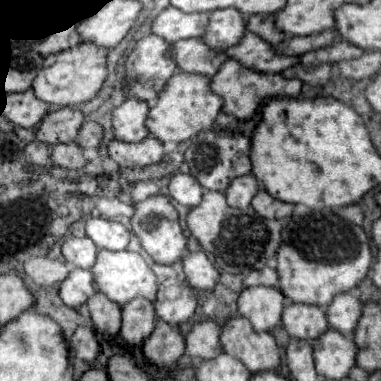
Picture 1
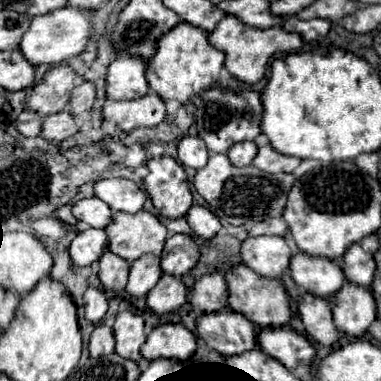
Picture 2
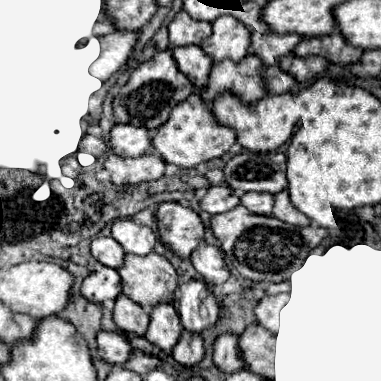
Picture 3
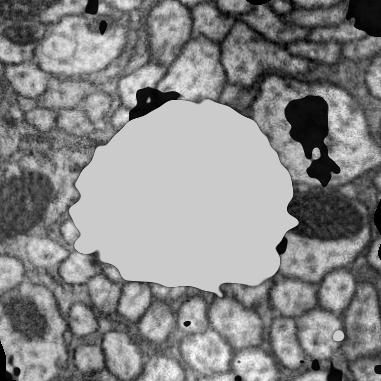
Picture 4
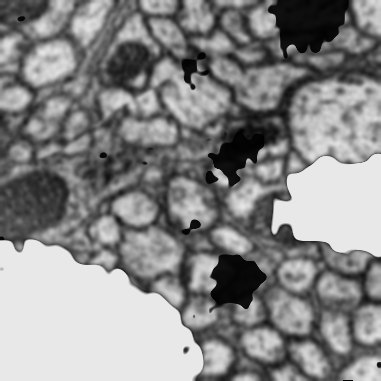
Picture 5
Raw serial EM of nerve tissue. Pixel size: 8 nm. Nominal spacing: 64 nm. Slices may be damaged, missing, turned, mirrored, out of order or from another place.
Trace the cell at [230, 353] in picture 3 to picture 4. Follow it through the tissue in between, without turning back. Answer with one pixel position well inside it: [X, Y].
[192, 316]

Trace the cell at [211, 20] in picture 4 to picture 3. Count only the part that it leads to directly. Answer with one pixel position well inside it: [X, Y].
[194, 62]

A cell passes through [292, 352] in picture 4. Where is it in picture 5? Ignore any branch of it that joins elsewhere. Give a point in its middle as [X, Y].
[335, 327]

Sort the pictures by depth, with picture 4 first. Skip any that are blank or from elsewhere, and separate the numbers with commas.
4, 1, 2, 5, 3

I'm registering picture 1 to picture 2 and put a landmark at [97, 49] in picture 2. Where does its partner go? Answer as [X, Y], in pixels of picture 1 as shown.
[98, 96]

